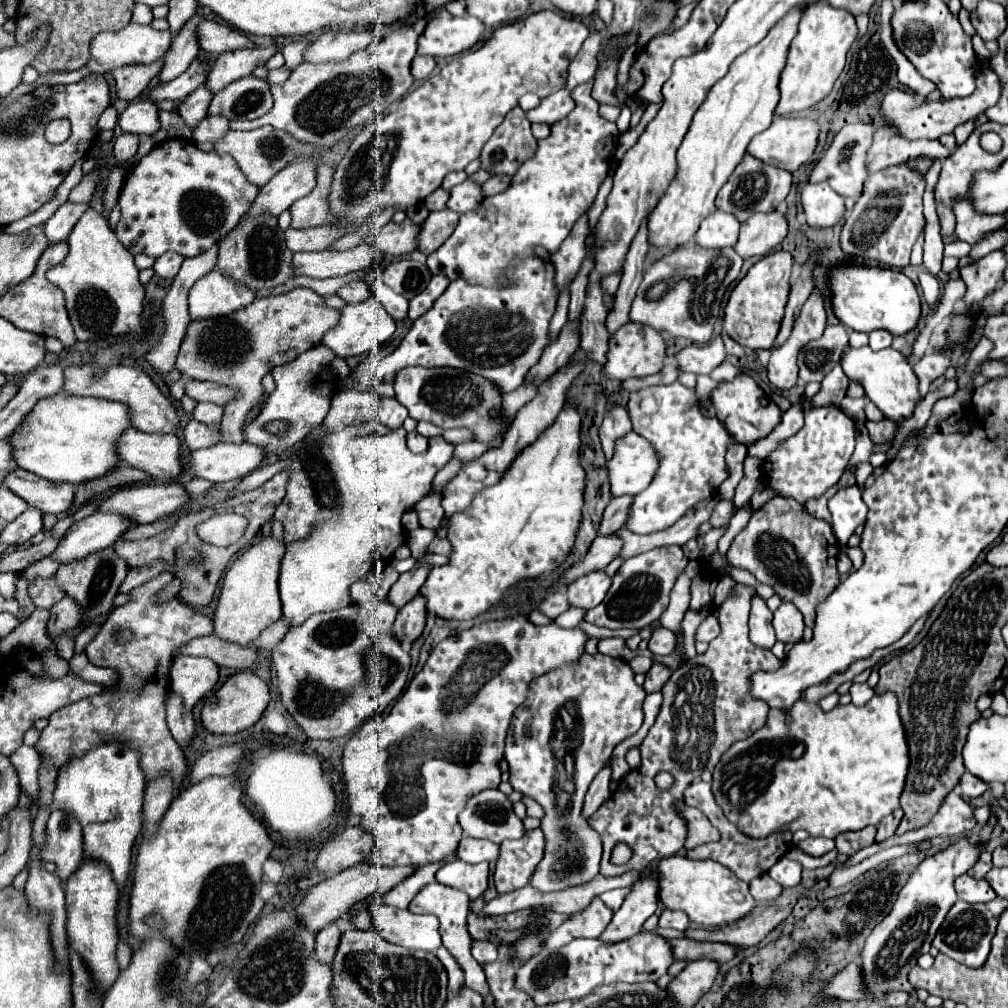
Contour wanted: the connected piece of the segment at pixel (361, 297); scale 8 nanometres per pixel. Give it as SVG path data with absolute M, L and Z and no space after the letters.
M349 281L345 283L341 289L337 289L337 295L345 301L345 303L361 303L365 301L371 291L369 291L369 285L365 281Z

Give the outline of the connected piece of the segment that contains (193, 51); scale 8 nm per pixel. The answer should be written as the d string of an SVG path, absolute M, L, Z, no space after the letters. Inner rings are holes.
M187 21L181 31L173 37L171 49L163 57L163 69L159 73L161 81L171 81L181 75L191 61L199 55L199 39L197 39L197 25L199 21Z

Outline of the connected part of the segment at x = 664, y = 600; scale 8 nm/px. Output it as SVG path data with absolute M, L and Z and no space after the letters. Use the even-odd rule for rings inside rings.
M665 545L665 547L655 547L643 555L635 555L627 559L617 575L613 577L613 583L597 607L585 613L585 619L597 627L607 627L607 629L643 629L649 627L653 621L661 617L669 603L669 591L681 571L687 565L687 557L679 545Z

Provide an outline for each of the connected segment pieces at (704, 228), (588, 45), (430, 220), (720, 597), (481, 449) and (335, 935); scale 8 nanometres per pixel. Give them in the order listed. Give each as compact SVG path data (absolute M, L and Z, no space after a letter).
M713 211L707 219L703 219L699 231L695 233L697 245L705 249L723 249L733 247L739 235L739 221L725 211Z
M589 37L583 43L581 51L569 65L569 75L567 75L567 85L565 85L567 91L571 91L579 83L585 83L587 79L591 79L595 75L595 69L597 69L595 51L599 51L599 43L601 43L601 37Z
M449 209L429 213L429 217L421 223L421 229L417 233L417 249L423 255L431 255L433 251L437 251L453 233L457 221L459 213L453 213Z
M723 577L723 579L719 579L719 585L717 585L717 591L715 591L715 599L713 599L713 603L715 603L717 607L721 607L723 601L731 595L733 587L735 587L735 581L733 581L731 577Z
M451 439L445 440L455 445L454 456L462 461L465 460L465 462L473 460L491 449L490 446L478 442L467 441L467 443L453 443Z
M331 923L331 927L325 927L325 929L315 937L313 957L315 957L319 963L331 963L333 957L335 957L337 945L339 945L339 937L341 937L341 931L339 931L339 925L337 925L337 923Z

